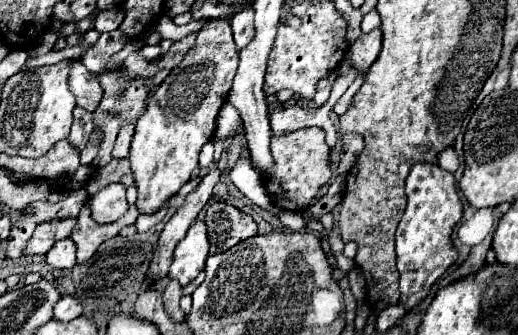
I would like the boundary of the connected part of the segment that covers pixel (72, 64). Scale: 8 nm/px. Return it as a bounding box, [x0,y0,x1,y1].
[69,58,103,112]

